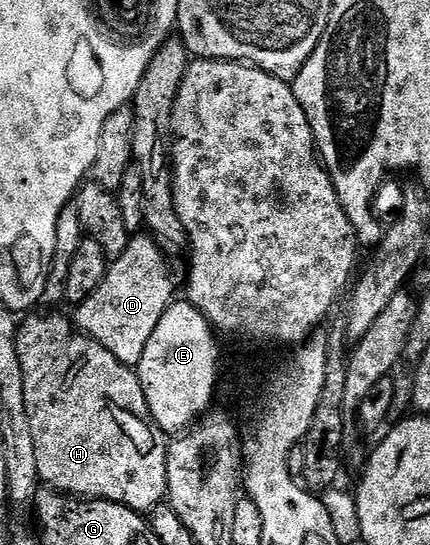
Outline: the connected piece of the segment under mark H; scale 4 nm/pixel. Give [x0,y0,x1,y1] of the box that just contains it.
[17,314,167,512]

